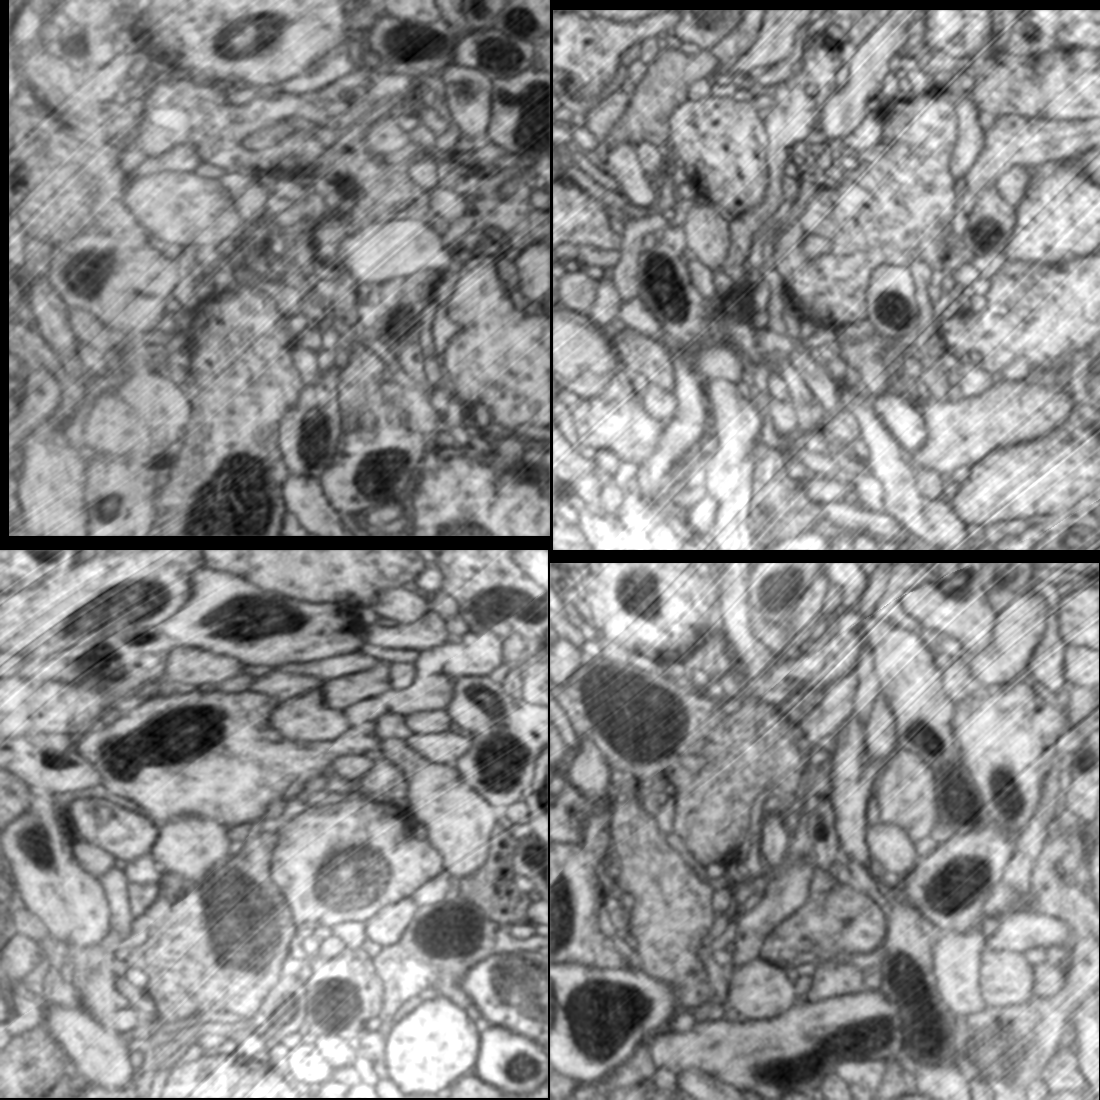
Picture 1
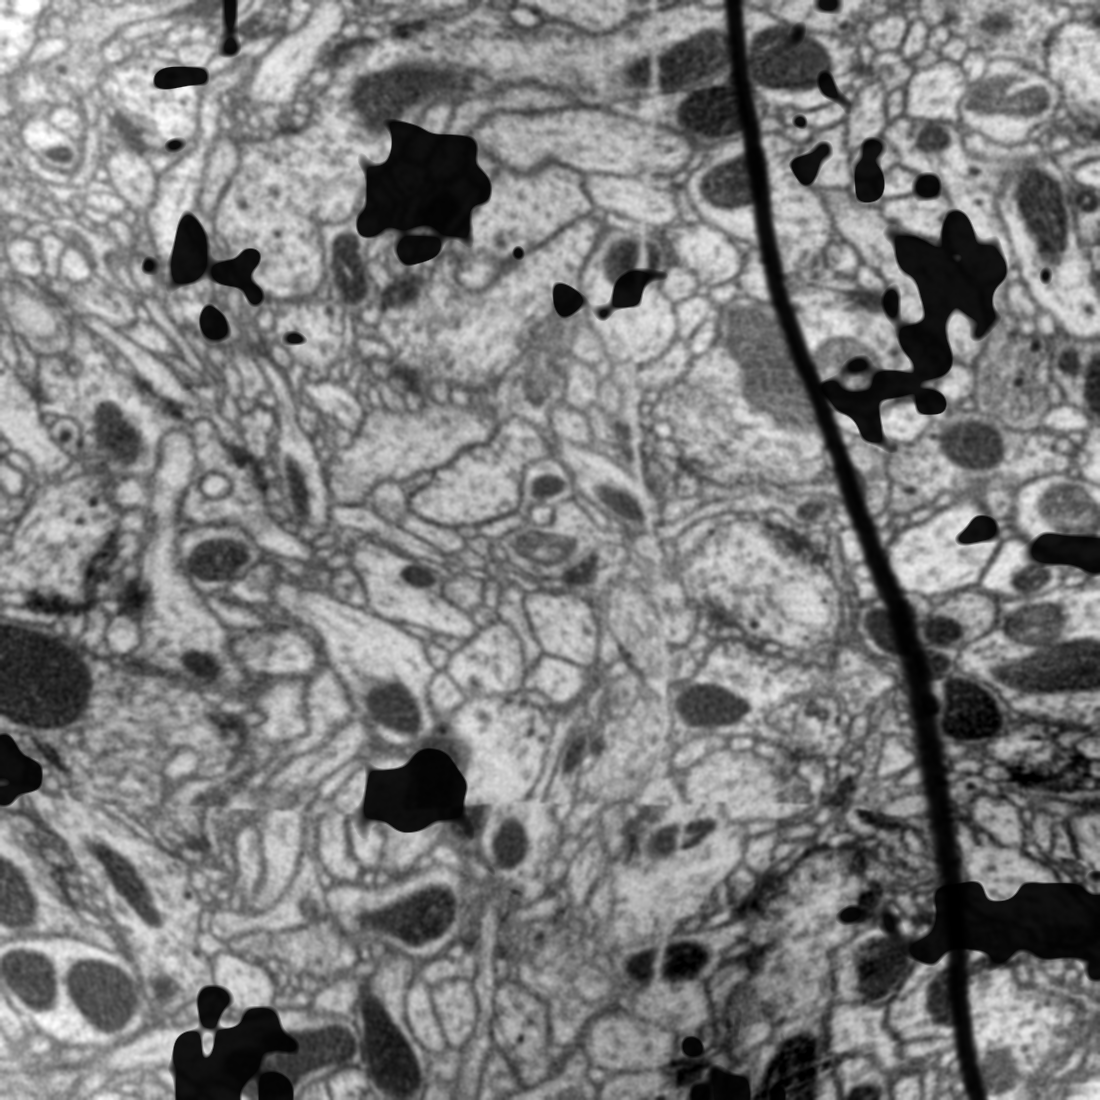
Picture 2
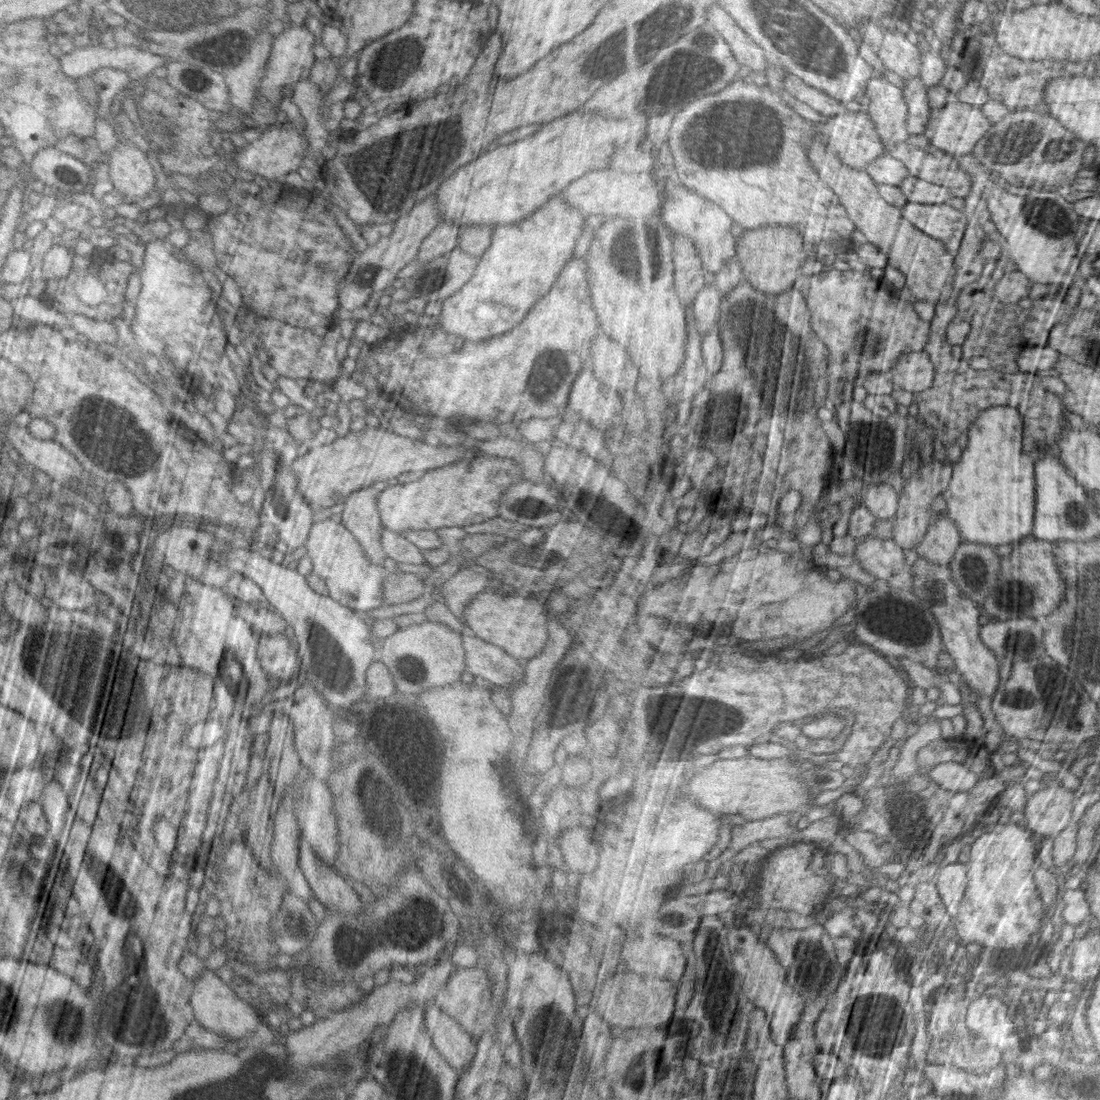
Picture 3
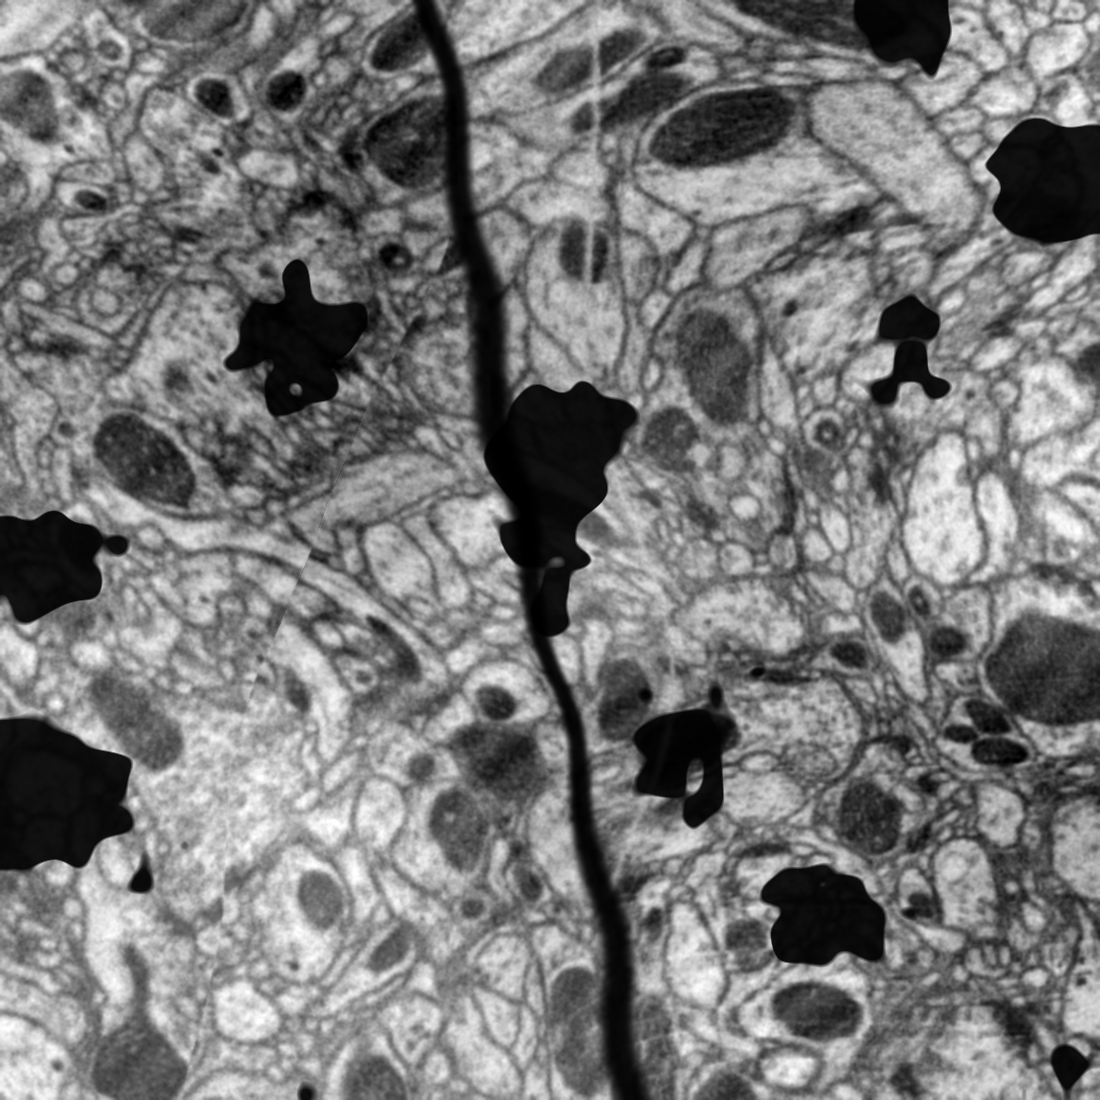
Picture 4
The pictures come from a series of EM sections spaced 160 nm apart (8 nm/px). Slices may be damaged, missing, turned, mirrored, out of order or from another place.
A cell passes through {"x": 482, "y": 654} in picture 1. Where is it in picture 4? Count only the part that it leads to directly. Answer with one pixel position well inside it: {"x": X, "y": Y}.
{"x": 1059, "y": 49}

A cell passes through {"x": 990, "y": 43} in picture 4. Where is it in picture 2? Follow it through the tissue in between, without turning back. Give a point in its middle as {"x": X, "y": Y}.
{"x": 867, "y": 119}

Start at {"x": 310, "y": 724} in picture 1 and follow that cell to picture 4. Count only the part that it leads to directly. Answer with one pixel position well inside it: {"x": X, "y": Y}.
{"x": 945, "y": 85}

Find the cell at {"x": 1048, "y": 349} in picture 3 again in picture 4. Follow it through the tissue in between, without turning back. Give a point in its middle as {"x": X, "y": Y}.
{"x": 993, "y": 354}

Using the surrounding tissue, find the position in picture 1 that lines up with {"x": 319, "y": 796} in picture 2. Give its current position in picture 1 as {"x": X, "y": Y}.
{"x": 869, "y": 805}

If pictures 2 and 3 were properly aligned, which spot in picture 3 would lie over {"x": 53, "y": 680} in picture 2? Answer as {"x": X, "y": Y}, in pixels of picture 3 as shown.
{"x": 117, "y": 685}

